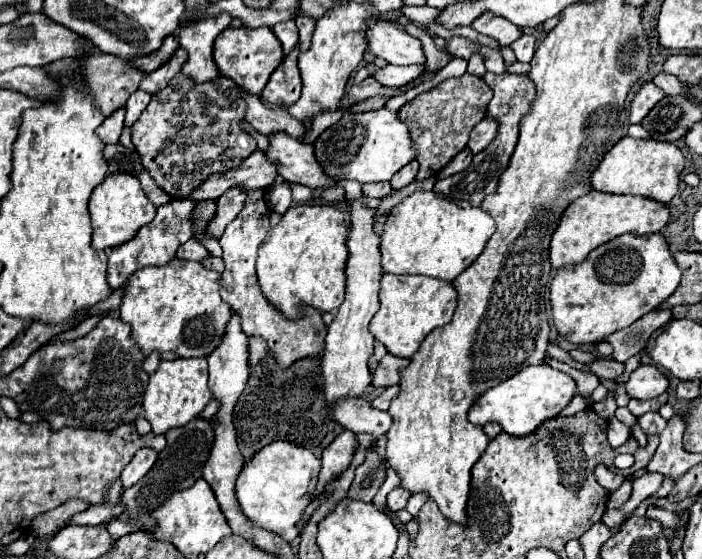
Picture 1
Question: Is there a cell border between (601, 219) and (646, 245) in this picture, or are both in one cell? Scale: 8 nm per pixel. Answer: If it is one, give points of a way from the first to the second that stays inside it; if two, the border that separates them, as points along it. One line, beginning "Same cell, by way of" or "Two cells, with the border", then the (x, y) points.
Two cells, with the border (557, 269), (563, 266), (581, 264), (595, 248), (610, 242), (613, 238), (617, 238), (617, 236), (622, 236), (623, 234), (644, 236), (661, 233)

